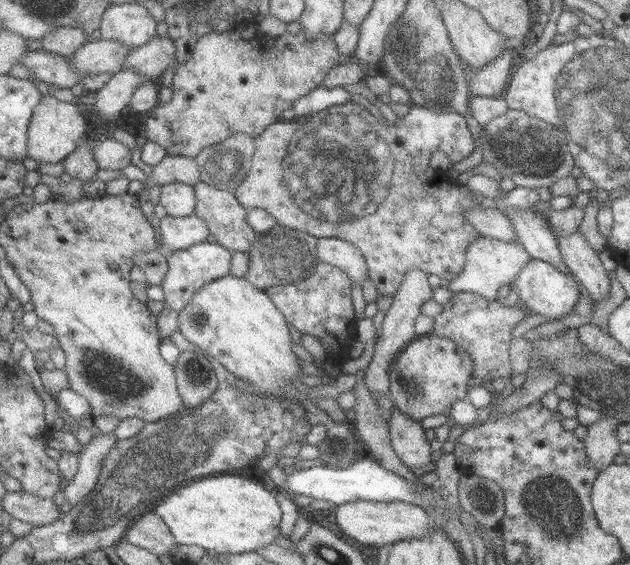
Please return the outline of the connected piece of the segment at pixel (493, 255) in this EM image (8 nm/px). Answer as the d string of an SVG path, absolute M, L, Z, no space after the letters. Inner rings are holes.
M478 236L472 244L466 248L466 262L457 277L446 283L447 289L454 293L474 293L487 298L488 300L498 299L496 292L500 286L510 285L513 277L518 271L527 265L530 256L522 249L519 242L504 242L488 236Z

